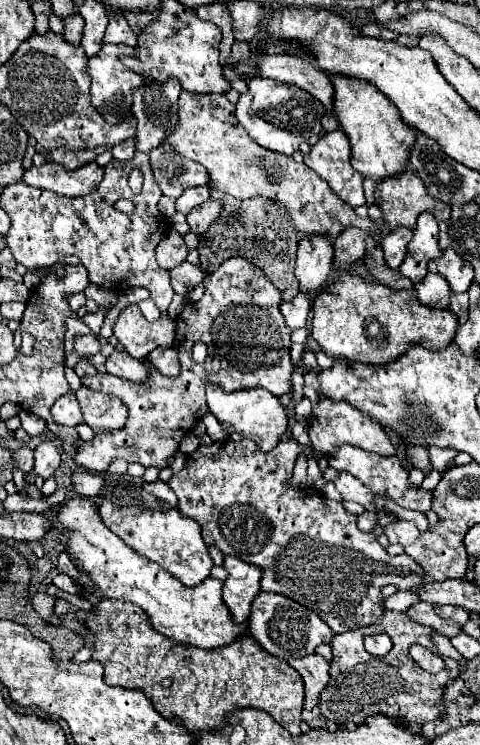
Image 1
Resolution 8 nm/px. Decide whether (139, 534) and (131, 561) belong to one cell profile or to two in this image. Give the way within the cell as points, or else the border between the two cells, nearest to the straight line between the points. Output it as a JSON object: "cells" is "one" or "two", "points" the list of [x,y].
{"cells":"two","points":[[102,521],[104,525],[108,526],[108,529],[111,529],[118,537],[123,538],[145,560],[153,561],[170,572]]}

